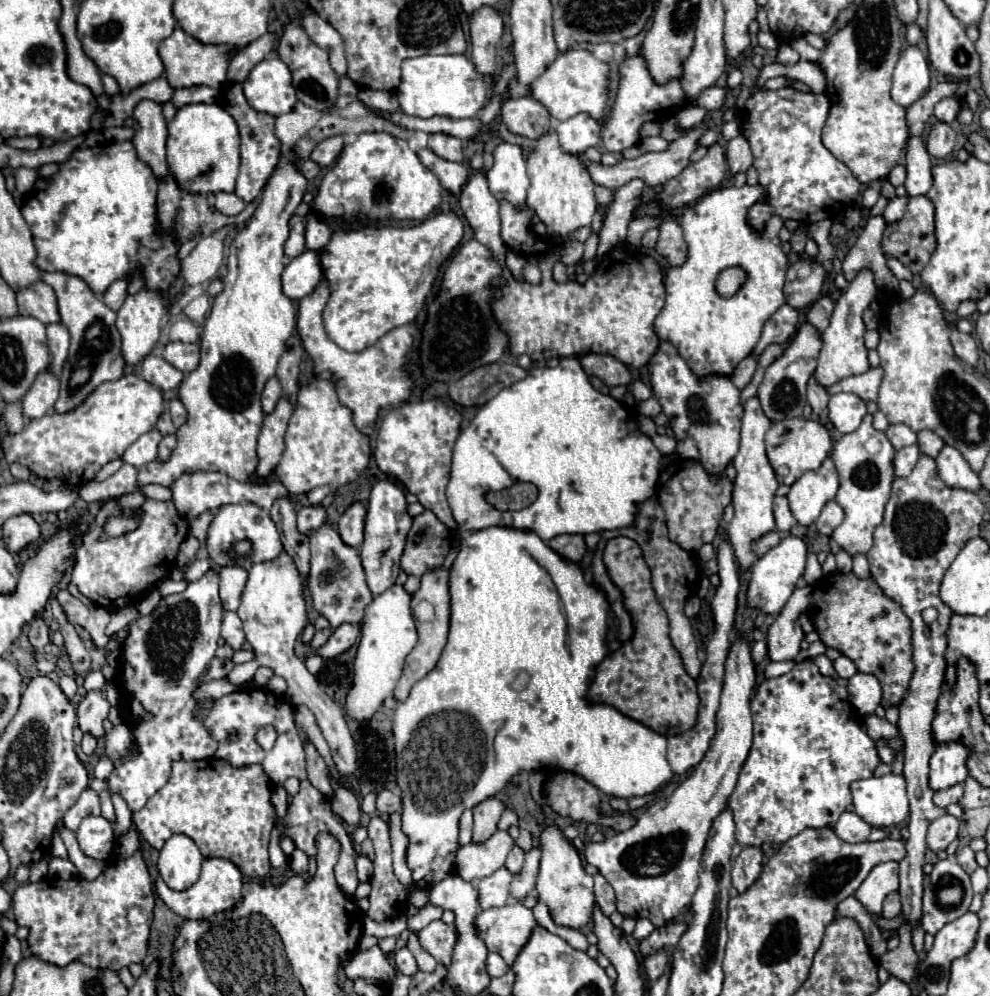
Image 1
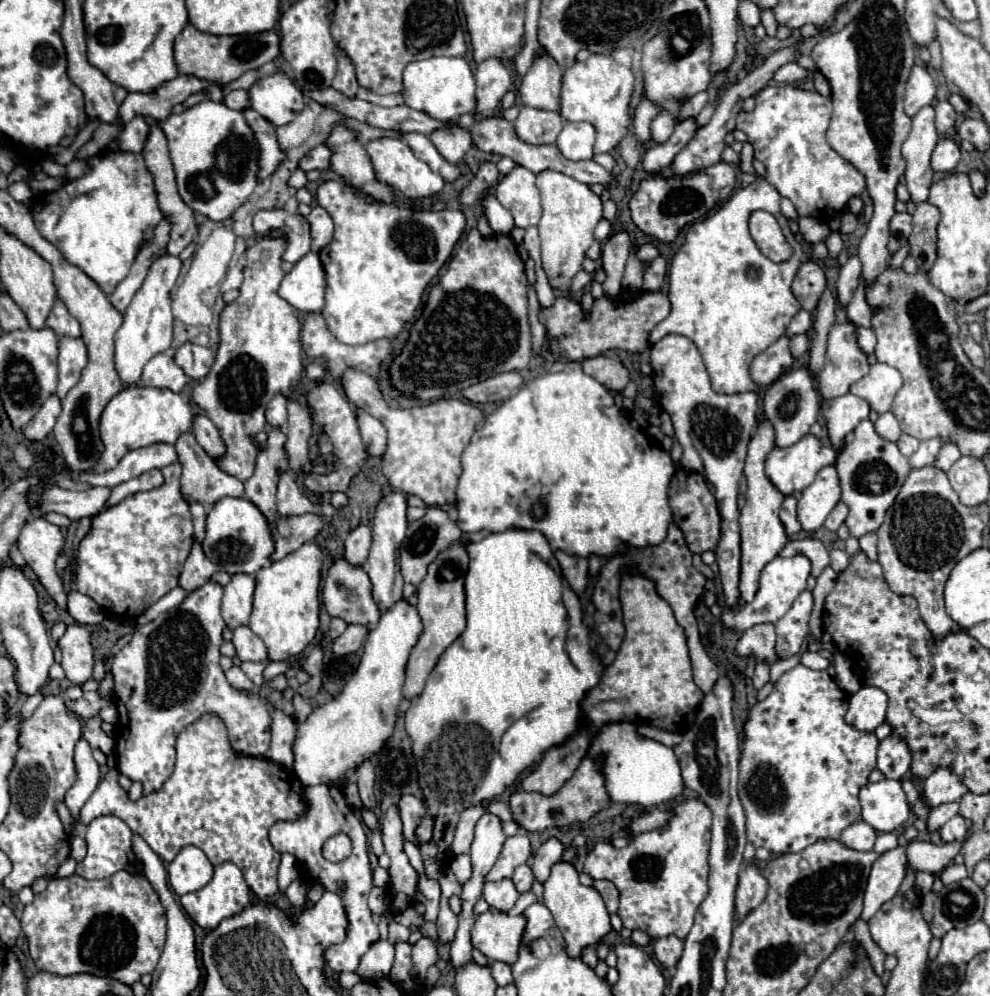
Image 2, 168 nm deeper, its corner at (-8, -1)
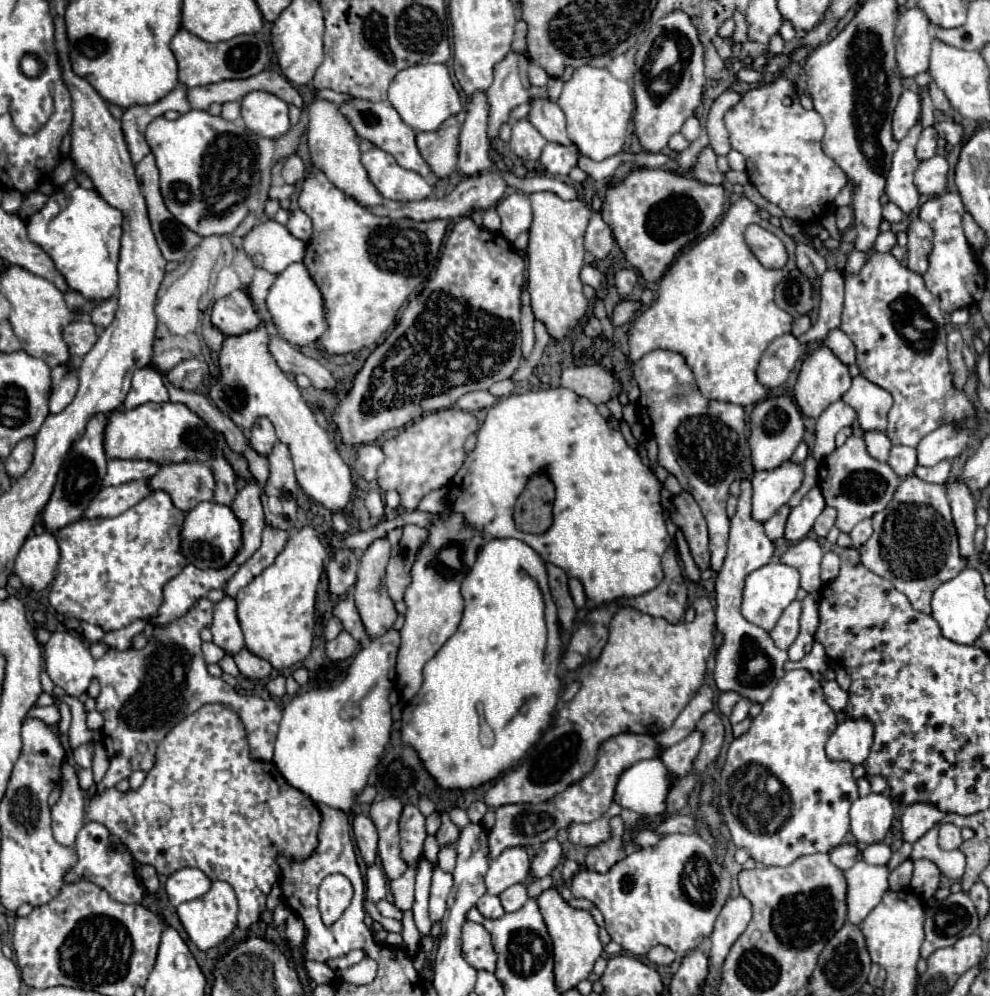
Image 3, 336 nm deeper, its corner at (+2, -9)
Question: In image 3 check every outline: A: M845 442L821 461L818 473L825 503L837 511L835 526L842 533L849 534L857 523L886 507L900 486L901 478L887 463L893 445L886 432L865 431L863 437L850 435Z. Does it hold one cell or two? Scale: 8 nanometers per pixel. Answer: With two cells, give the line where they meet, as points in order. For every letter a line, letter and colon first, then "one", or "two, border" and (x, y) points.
A: two, border (863, 437), (866, 449), (875, 458), (886, 462)

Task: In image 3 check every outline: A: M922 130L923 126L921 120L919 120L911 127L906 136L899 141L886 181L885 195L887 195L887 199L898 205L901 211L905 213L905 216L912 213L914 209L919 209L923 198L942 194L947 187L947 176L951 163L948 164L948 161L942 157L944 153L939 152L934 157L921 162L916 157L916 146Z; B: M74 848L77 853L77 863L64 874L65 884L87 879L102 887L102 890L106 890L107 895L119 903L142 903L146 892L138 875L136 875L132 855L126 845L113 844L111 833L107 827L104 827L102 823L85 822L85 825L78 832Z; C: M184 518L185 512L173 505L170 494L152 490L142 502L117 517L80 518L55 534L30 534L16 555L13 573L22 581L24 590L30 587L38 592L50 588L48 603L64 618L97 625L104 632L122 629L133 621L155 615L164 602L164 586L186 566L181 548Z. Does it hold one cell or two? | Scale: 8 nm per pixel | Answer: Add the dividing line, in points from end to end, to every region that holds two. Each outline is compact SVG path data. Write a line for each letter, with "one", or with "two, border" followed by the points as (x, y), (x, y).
A: two, border (921, 162), (913, 172), (913, 183), (923, 197)
B: one
C: two, border (55, 534), (54, 538), (59, 549), (59, 559), (54, 572), (54, 578), (49, 587)

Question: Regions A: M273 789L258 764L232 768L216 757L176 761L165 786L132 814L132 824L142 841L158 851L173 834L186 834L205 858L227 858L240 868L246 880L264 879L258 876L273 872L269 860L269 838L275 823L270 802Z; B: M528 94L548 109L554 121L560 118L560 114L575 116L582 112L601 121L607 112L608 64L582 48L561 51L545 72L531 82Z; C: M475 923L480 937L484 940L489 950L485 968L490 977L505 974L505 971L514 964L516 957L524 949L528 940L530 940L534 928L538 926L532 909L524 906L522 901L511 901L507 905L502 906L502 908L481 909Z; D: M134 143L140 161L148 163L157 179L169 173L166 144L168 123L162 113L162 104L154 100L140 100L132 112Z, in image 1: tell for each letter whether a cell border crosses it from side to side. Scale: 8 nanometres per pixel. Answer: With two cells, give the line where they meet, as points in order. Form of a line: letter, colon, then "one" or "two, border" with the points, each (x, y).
A: one
B: one
C: two, border (489, 952), (495, 951), (508, 967)
D: one

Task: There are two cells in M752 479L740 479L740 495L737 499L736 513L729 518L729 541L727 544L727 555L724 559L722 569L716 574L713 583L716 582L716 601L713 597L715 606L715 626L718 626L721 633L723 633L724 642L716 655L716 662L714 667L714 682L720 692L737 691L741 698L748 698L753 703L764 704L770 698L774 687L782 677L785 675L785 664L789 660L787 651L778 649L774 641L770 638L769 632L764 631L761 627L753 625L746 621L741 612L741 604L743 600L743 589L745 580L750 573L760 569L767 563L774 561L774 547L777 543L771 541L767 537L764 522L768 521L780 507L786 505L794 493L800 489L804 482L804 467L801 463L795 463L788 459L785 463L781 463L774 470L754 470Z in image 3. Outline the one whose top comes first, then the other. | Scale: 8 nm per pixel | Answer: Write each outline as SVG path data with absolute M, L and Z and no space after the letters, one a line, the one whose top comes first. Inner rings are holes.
M788 459L774 470L754 470L752 517L762 524L786 505L804 482L804 467Z
M740 479L740 495L737 499L736 513L729 518L729 541L727 544L727 555L724 559L722 569L716 574L713 583L716 582L716 601L713 597L713 603L715 606L715 626L718 626L721 633L723 633L724 642L716 655L716 662L714 667L714 682L720 690L720 692L737 691L741 698L748 698L753 703L764 704L770 698L774 687L782 677L785 675L785 664L789 660L787 651L778 649L774 641L770 638L769 632L764 631L761 627L753 625L749 621L746 621L741 612L741 604L743 600L743 589L745 586L745 580L750 573L760 569L767 563L774 561L774 547L777 543L771 541L767 537L764 525L760 521L756 521L752 517L752 494L753 487L750 479Z

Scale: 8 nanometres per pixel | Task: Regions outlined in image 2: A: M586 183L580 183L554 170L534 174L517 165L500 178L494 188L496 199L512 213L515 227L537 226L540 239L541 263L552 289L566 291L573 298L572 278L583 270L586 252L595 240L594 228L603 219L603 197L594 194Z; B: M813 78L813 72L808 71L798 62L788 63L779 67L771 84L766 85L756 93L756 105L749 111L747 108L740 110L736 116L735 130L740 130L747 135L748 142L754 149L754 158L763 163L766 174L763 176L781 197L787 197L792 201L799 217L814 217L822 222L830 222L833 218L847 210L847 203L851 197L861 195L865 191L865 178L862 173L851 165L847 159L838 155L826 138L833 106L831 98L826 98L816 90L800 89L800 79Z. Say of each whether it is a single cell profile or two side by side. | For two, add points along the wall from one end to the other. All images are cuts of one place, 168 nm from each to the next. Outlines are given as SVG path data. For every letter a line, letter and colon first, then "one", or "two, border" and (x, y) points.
A: two, border (536, 174), (534, 181), (539, 193), (542, 209), (537, 225)
B: two, border (772, 83), (786, 83), (799, 84)

